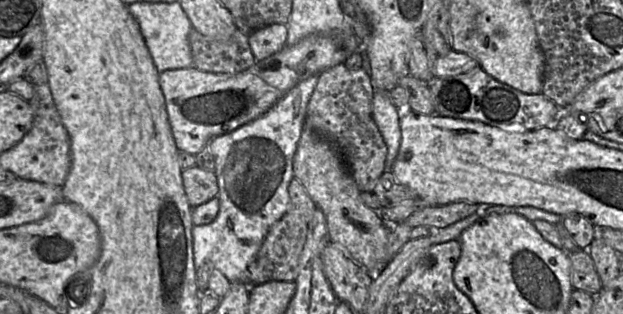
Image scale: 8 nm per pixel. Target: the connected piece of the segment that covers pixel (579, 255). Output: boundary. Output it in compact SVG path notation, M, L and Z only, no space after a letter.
M578 249L568 255L571 262L573 290L581 290L592 296L598 295L603 286L587 249Z

